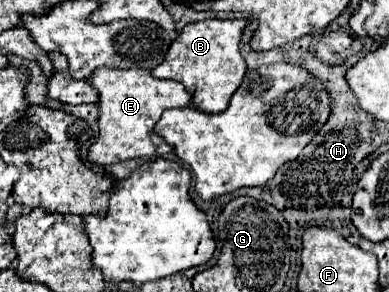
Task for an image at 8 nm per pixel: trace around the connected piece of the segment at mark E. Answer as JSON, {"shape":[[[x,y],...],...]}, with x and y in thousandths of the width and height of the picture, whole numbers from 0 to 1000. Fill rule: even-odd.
{"shape":[[[247,236],[226,271],[252,312],[252,476],[226,510],[226,551],[283,565],[344,538],[422,538],[442,510],[396,462],[396,421],[427,373],[483,366],[488,318],[458,277],[396,271],[380,236]]]}

